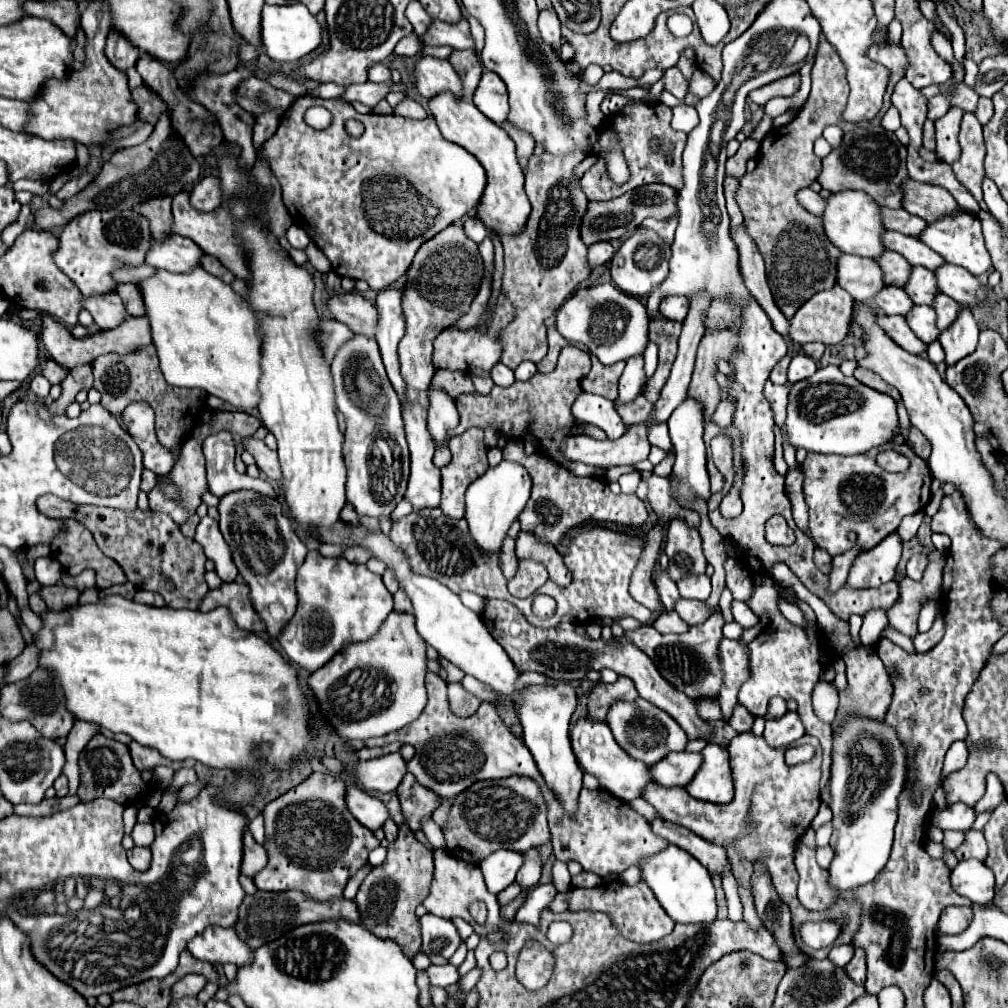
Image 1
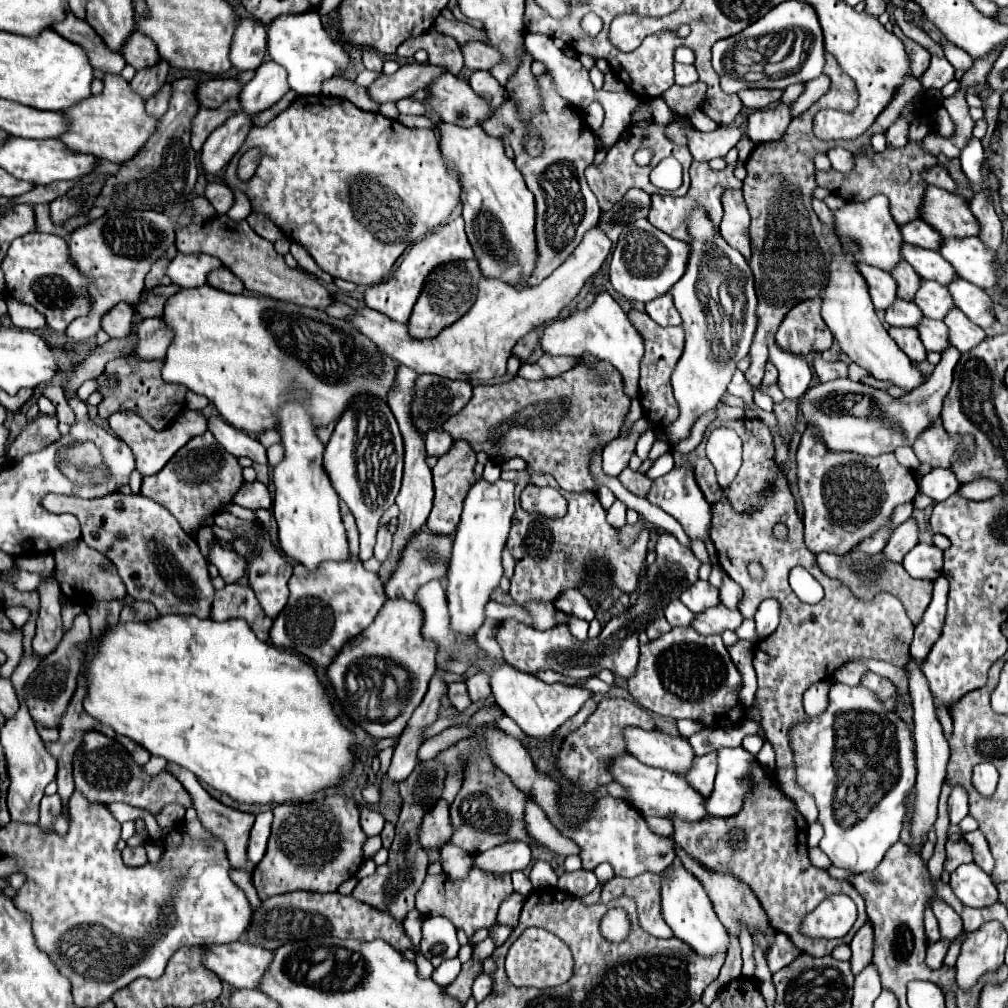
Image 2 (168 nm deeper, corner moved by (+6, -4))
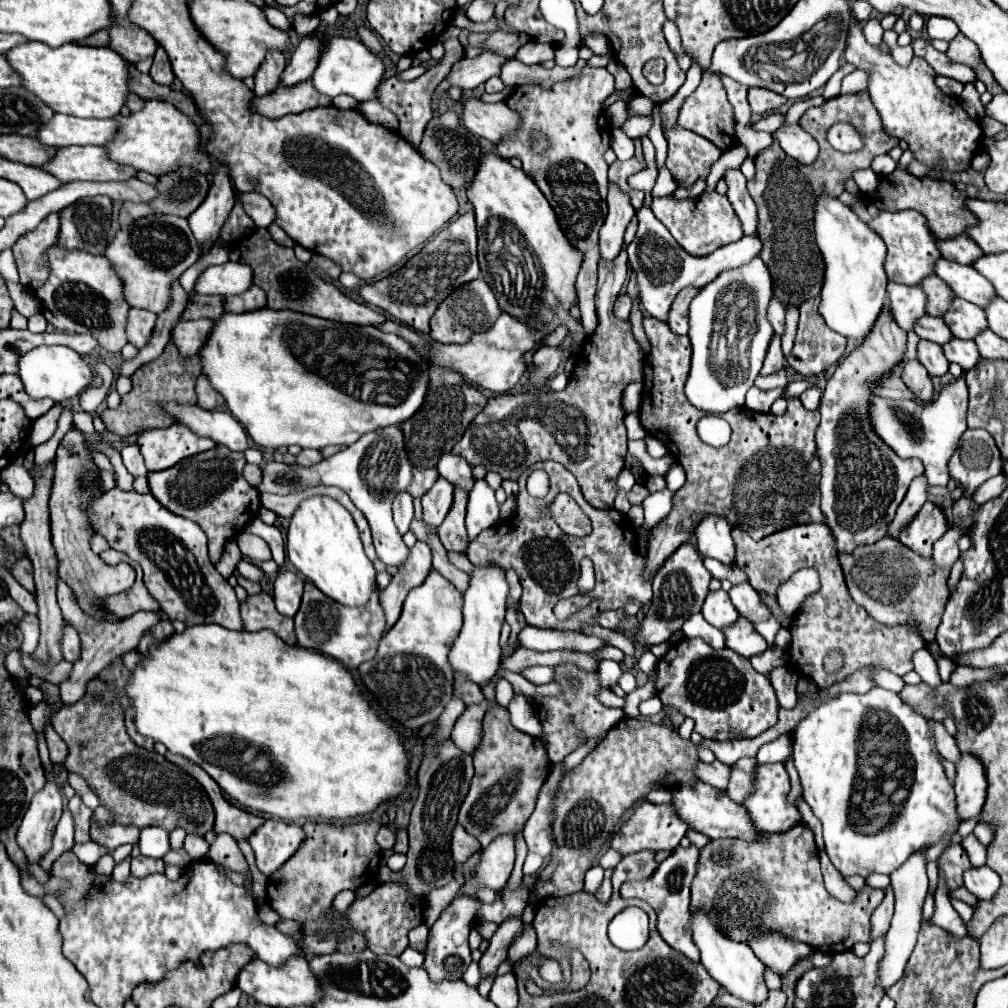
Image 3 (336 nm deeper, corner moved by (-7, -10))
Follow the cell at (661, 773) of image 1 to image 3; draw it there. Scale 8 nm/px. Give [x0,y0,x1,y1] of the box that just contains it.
[726,758,756,804]

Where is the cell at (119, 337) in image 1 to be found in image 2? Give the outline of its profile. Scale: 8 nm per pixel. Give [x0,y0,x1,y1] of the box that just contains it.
[131,318,171,360]

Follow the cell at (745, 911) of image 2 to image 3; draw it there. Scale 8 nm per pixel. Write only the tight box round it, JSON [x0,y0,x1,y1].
[752,932,812,976]

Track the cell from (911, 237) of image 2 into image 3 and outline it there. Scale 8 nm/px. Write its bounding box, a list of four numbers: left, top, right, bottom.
[938,234,984,264]

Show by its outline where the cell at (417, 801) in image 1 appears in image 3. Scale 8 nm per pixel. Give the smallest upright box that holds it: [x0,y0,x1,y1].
[452,824,480,864]

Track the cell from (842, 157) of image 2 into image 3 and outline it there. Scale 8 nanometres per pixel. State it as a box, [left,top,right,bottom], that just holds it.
[854,168,880,192]

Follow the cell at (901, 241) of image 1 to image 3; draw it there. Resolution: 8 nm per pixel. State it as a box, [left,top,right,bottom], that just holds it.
[936,258,996,308]

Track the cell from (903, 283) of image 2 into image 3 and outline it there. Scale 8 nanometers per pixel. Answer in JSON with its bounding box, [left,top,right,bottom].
[922,274,954,316]

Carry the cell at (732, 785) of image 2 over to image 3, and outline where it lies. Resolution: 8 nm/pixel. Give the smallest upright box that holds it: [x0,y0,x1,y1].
[744,764,800,832]

